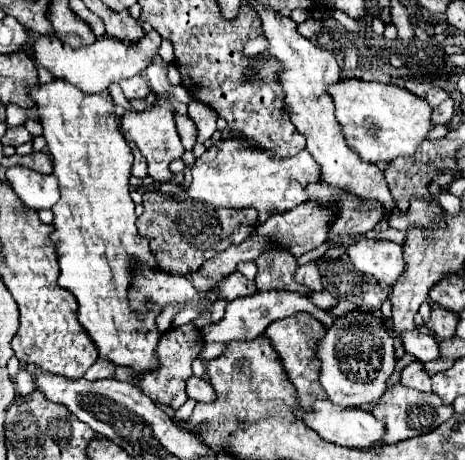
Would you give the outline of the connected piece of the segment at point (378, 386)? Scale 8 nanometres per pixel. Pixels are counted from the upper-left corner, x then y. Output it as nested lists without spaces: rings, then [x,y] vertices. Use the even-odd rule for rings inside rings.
[[[352,311],[338,317],[332,327],[326,329],[324,339],[318,343],[318,359],[322,361],[320,385],[328,393],[328,401],[342,409],[362,409],[382,399],[386,381],[396,367],[394,341],[388,335],[386,319],[370,311]]]

